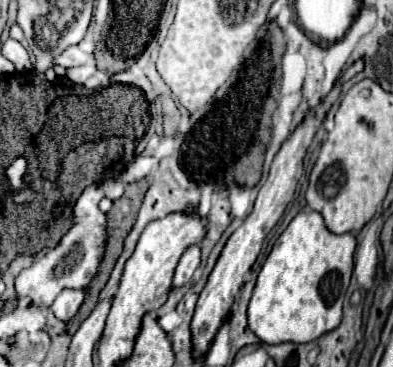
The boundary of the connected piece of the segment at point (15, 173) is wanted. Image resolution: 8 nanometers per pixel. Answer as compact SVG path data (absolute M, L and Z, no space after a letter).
M17 158L9 168L7 168L7 180L13 190L21 190L23 186L23 174L27 170L27 162L23 158Z

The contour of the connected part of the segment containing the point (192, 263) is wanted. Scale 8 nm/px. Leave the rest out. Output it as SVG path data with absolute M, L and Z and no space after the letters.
M193 244L193 246L189 246L189 248L183 252L183 256L181 256L181 260L179 260L177 268L175 268L173 286L185 286L185 284L191 280L193 272L197 270L199 262L201 262L199 246L197 246L197 244Z

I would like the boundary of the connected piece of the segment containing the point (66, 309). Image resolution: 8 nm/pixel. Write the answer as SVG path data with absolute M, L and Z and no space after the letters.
M65 288L65 290L55 298L51 310L55 312L55 316L57 316L59 320L67 322L67 320L71 320L71 318L77 314L79 306L83 304L83 296L85 296L83 290Z

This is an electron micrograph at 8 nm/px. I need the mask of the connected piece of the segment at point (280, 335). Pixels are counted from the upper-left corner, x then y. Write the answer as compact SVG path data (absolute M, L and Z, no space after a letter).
M301 210L267 256L249 302L249 328L265 344L311 342L341 322L341 308L353 272L357 240L353 234L333 234L315 210Z

